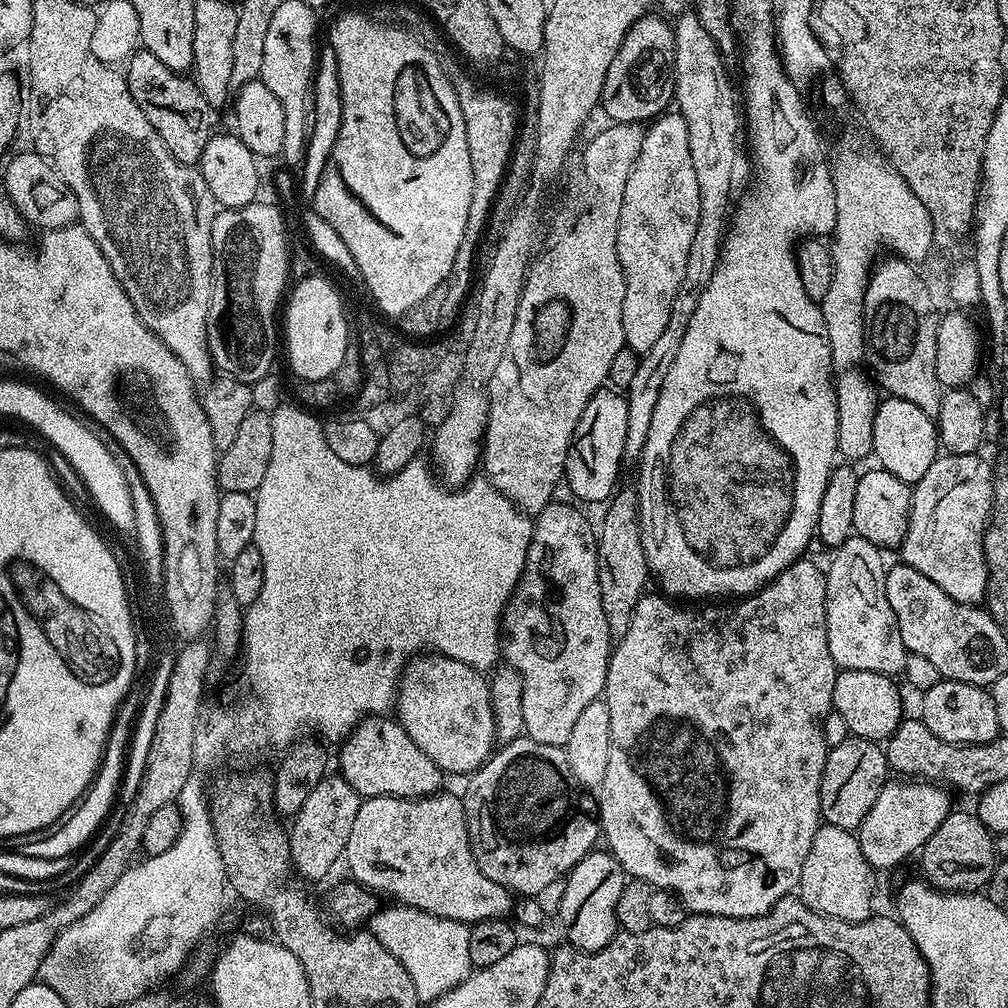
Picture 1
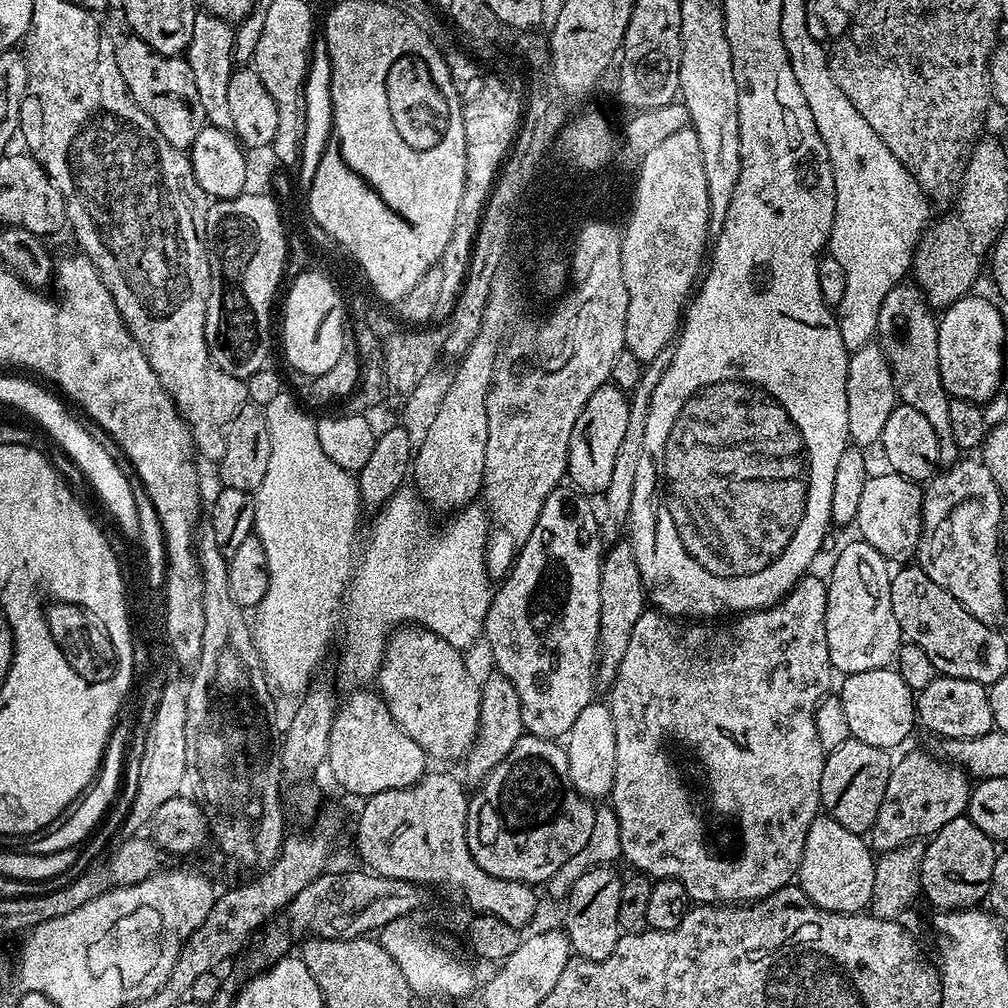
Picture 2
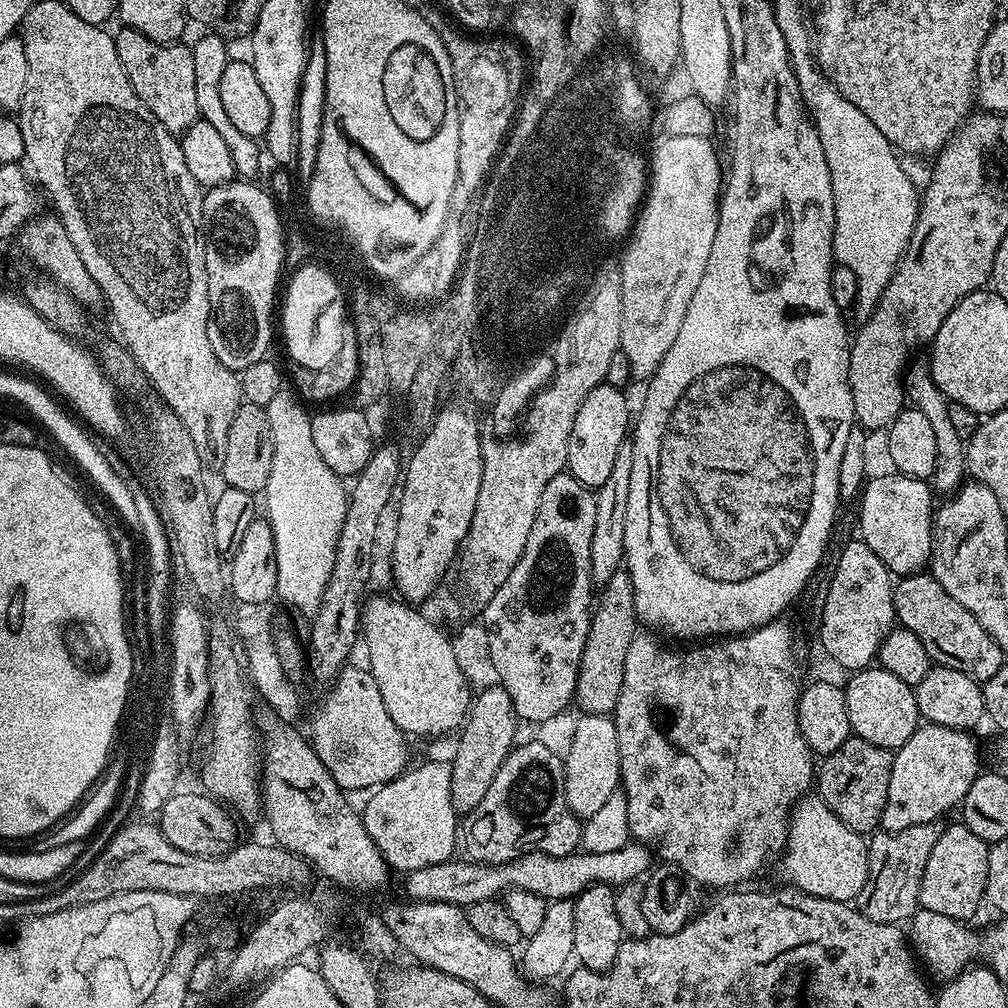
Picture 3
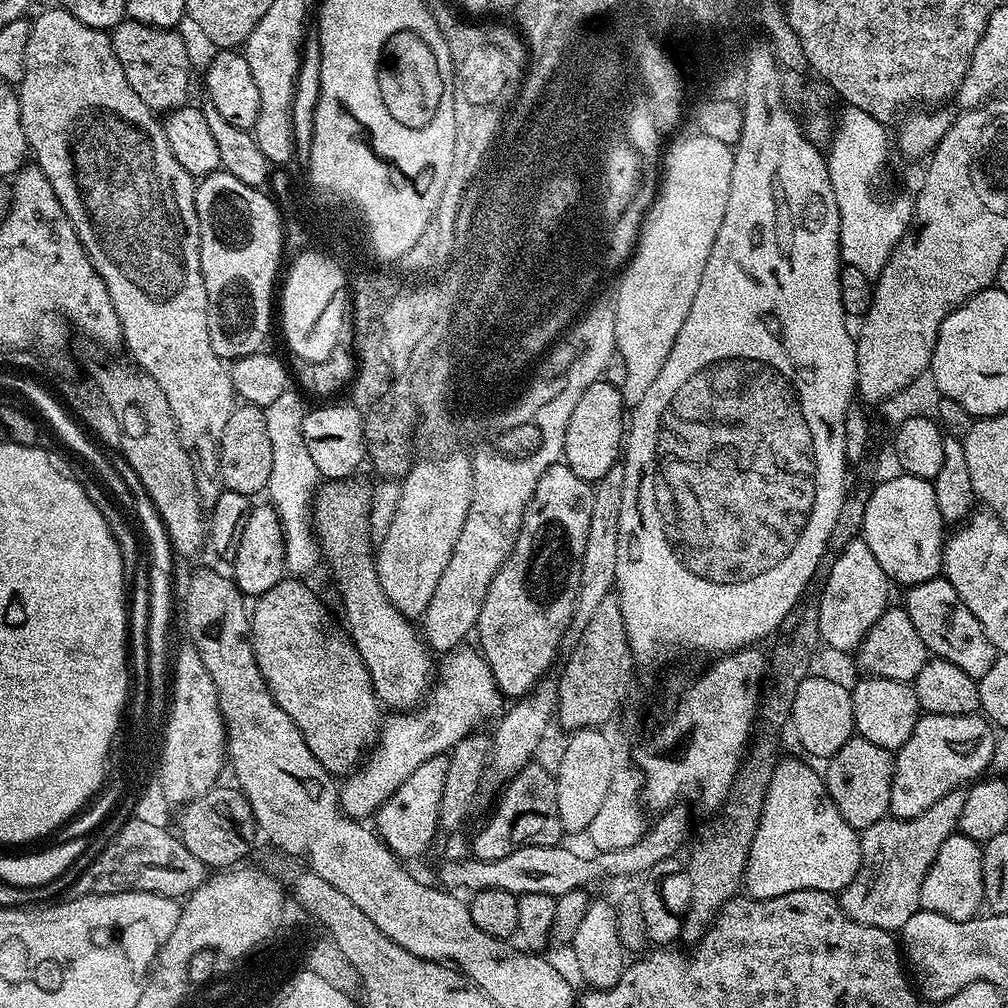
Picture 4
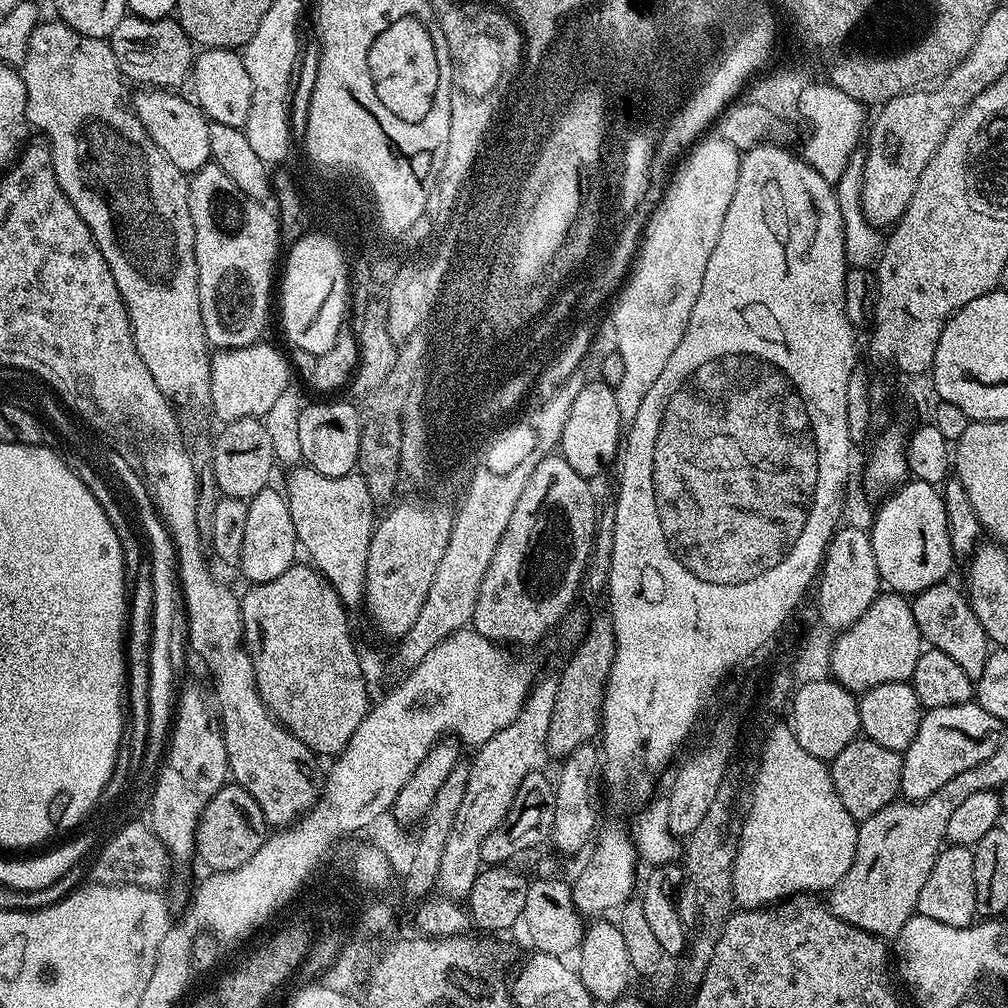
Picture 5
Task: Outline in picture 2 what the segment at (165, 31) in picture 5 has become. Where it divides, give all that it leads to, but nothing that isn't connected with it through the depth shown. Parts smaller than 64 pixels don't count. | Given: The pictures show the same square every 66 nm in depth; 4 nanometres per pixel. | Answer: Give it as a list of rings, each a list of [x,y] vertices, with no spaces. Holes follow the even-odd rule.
[[[131,34],[117,48],[114,55],[118,62],[118,70],[138,106],[150,114],[154,126],[158,126],[158,134],[170,142],[170,146],[181,150],[191,149],[198,138],[198,130],[206,127],[202,102],[198,102],[198,85],[194,82],[194,70],[190,70],[187,59],[183,55],[167,56],[158,54],[146,42],[142,42]]]

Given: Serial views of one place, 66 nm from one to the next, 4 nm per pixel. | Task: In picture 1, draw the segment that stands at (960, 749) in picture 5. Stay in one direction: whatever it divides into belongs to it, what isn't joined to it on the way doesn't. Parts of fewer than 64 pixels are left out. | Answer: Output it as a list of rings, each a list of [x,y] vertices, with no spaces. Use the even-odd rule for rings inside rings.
[[[904,778],[889,779],[882,786],[882,794],[878,794],[874,806],[870,806],[870,814],[862,818],[858,829],[858,839],[862,854],[873,870],[880,868],[896,868],[907,856],[915,857],[923,848],[930,834],[942,826],[942,822],[953,811],[954,804],[939,784],[931,782],[909,782]]]

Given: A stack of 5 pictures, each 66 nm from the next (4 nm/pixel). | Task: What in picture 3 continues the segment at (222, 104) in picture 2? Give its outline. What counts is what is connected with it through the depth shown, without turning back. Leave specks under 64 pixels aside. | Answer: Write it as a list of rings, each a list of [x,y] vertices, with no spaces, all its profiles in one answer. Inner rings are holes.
[[[207,34],[208,36],[200,36],[196,40],[196,44],[191,45],[192,57],[194,58],[194,90],[198,97],[198,110],[200,111],[200,119],[210,122],[210,126],[214,126],[214,130],[218,130],[218,135],[226,142],[226,147],[230,149],[230,158],[234,158],[234,170],[236,176],[240,178],[256,178],[260,172],[260,152],[262,156],[262,148],[253,137],[241,134],[230,122],[230,118],[226,118],[226,110],[222,107],[222,94],[218,94],[218,86],[220,85],[220,75],[226,67],[230,59],[228,53],[229,41],[219,34]]]

